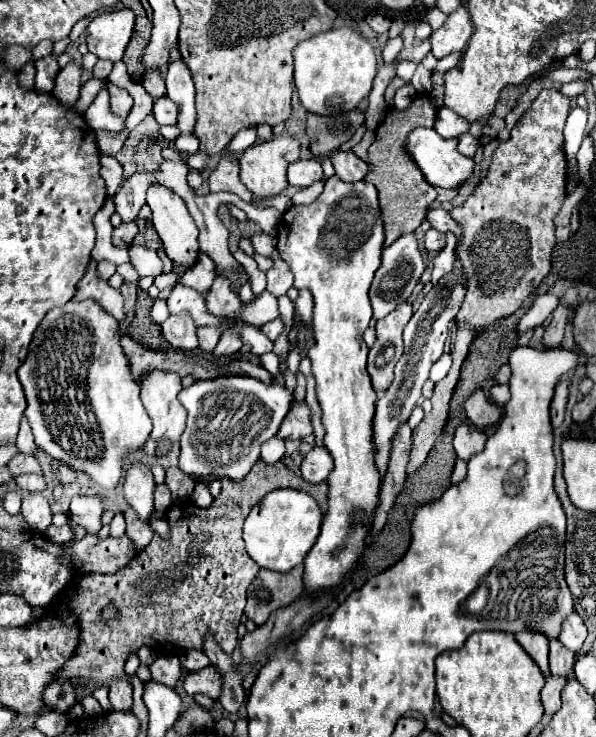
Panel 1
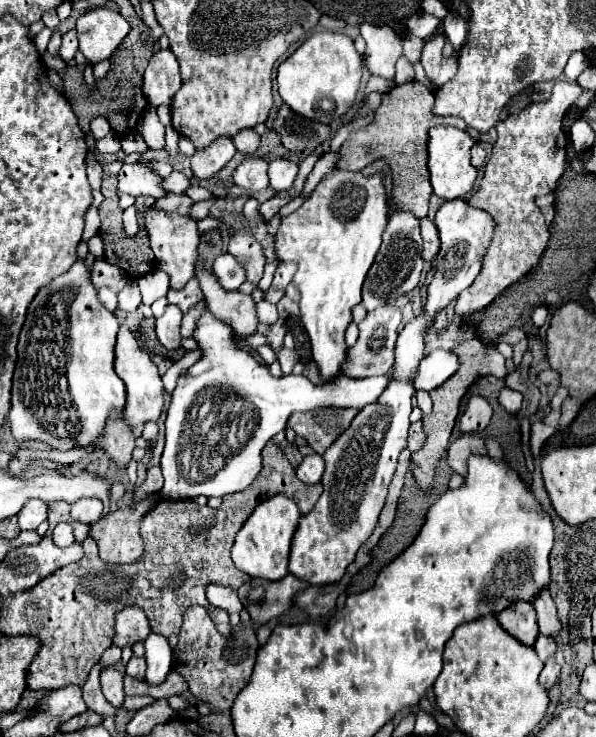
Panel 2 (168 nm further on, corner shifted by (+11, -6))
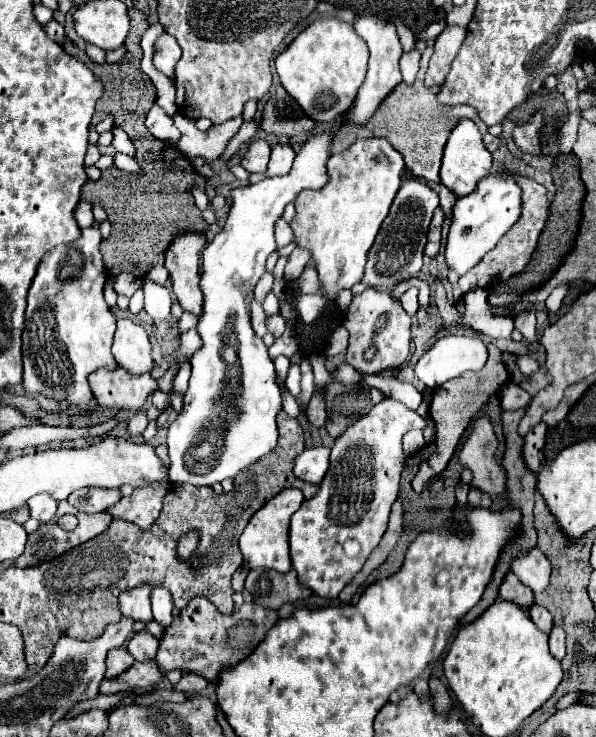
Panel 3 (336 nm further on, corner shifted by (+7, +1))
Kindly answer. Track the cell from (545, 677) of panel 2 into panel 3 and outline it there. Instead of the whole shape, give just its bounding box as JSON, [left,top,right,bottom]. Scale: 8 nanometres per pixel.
[549,624,565,660]

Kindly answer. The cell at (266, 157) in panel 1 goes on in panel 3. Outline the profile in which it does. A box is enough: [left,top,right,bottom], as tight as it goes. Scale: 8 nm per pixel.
[241,140,271,172]

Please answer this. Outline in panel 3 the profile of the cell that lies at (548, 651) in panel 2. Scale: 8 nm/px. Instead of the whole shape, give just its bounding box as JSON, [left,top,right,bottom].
[529,604,553,632]

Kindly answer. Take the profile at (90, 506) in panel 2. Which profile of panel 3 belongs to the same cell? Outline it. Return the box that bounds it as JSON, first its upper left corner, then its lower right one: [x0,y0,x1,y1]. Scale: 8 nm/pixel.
[67,488,121,514]

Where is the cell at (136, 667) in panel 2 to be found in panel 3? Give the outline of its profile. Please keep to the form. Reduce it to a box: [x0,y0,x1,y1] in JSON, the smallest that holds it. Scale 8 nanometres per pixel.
[127,630,159,662]

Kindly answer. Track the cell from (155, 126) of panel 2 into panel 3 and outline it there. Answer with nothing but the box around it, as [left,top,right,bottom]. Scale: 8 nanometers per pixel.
[147,102,181,142]

